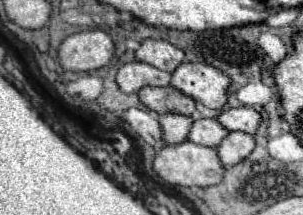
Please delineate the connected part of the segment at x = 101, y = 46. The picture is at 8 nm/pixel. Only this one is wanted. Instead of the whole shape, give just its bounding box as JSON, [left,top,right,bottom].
[58,29,114,71]

